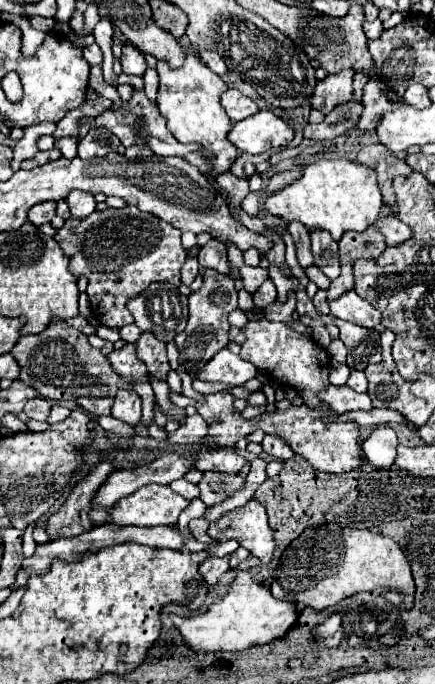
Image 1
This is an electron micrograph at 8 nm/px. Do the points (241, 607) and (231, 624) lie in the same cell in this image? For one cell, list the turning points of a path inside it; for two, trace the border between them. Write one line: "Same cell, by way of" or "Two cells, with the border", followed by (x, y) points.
Same cell, by way of (237, 616)

